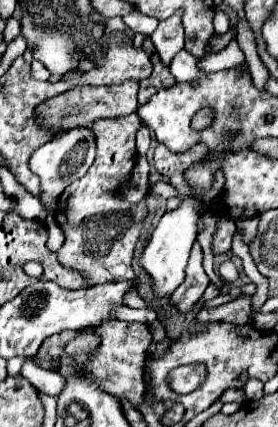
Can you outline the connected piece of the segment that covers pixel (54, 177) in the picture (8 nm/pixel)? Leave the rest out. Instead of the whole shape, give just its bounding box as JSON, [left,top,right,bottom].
[29,127,95,203]

